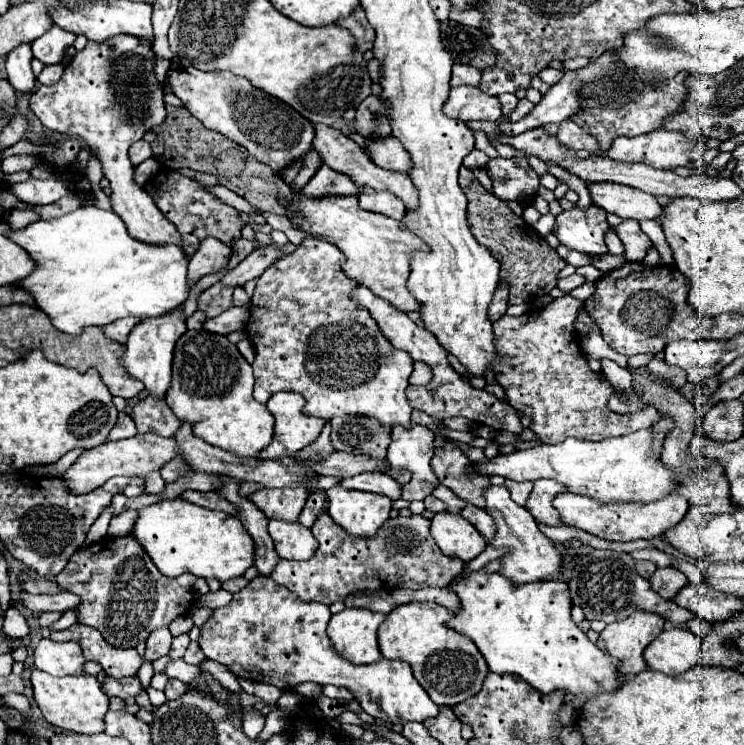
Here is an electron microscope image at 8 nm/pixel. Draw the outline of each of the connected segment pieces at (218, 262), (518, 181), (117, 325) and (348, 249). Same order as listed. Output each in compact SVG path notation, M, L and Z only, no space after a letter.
M204 238L198 246L198 250L190 256L190 266L188 266L188 278L192 278L194 282L210 272L216 272L220 268L226 266L228 258L230 258L228 246L218 240L218 238Z
M516 152L514 158L490 158L486 168L492 178L492 192L500 200L524 200L536 196L540 188L538 174L528 164L528 156Z
M122 318L122 320L116 320L108 326L104 326L104 334L110 338L110 340L116 340L120 344L126 344L128 340L128 334L132 332L132 328L140 322L140 318Z
M298 192L296 202L292 202L292 210L304 216L304 222L294 222L294 226L304 228L308 234L320 236L332 244L336 244L344 256L344 272L368 286L374 294L390 302L400 312L420 310L420 302L408 292L406 280L410 276L410 262L416 250L426 252L428 246L408 228L402 228L402 222L392 220L390 216L366 212L358 206L358 198L308 198Z

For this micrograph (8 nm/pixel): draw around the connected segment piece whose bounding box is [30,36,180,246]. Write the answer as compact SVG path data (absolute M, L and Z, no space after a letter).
M116 36L108 42L88 42L84 50L80 50L70 64L64 68L62 78L56 84L50 86L38 86L30 96L30 108L40 118L40 122L60 134L66 136L80 136L84 138L86 148L100 160L104 176L110 180L110 202L112 210L124 220L128 232L132 238L148 244L178 244L180 246L180 234L176 226L156 208L150 194L136 184L134 180L134 164L128 158L128 148L142 140L142 136L156 126L160 126L166 120L166 102L164 102L164 84L158 82L156 74L156 56L152 54L152 48L142 38L132 36Z

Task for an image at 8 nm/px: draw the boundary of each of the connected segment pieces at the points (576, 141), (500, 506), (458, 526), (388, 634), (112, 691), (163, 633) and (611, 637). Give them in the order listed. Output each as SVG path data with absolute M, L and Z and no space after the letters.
M572 120L568 122L562 122L560 124L560 130L556 134L558 142L570 150L588 150L592 154L600 154L600 148L598 148L598 142L596 138L592 138L584 128L580 128L578 124L574 124Z
M490 484L484 490L484 498L486 498L486 510L488 514L494 518L494 526L496 526L496 534L490 540L490 546L494 548L504 548L506 554L500 560L500 570L498 574L506 576L510 582L514 584L528 584L528 582L546 582L552 576L560 574L560 552L558 548L552 544L552 540L540 532L536 520L532 518L532 514L524 508L518 506L512 498L510 498L510 490L506 486L494 486Z
M442 512L432 518L432 538L446 556L470 562L486 548L486 538L460 514Z
M410 602L392 610L378 630L380 652L388 660L404 660L412 666L416 680L440 706L456 706L478 694L488 666L476 644L452 630L446 622L454 612L434 602Z
M128 676L122 680L114 680L114 678L106 678L106 682L102 684L102 688L106 690L108 696L118 696L118 698L128 698L128 696L138 696L144 688L138 680L138 676Z
M158 628L158 630L154 630L154 632L148 636L148 640L146 640L148 650L146 650L146 656L144 656L144 658L150 660L150 662L154 662L156 658L168 654L170 644L172 644L172 634L170 634L168 628Z
M636 610L620 622L608 624L598 638L598 648L620 658L622 674L638 674L646 670L642 650L664 630L666 620L660 614Z

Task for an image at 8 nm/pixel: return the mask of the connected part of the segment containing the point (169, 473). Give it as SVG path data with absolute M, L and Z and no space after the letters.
M178 456L176 462L168 462L168 466L162 466L160 474L166 482L176 482L176 470L180 470L180 462L184 462L184 460Z

